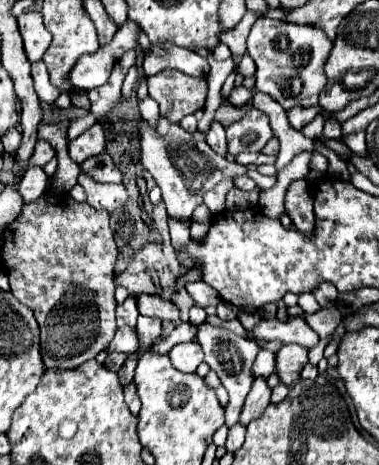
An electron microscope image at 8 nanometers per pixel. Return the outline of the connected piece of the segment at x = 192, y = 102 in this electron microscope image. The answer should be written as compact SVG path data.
M162 71L162 75L154 75L148 79L150 97L160 105L160 115L170 119L172 123L178 123L186 115L194 115L196 111L204 109L208 83L204 77L190 77L180 71Z

